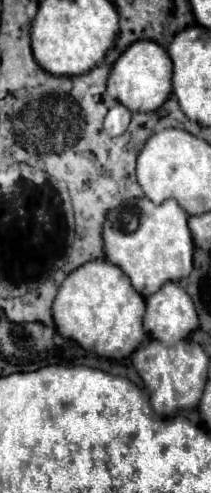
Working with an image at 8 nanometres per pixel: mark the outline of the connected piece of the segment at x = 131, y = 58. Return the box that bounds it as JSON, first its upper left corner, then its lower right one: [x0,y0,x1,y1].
[108,40,172,112]

